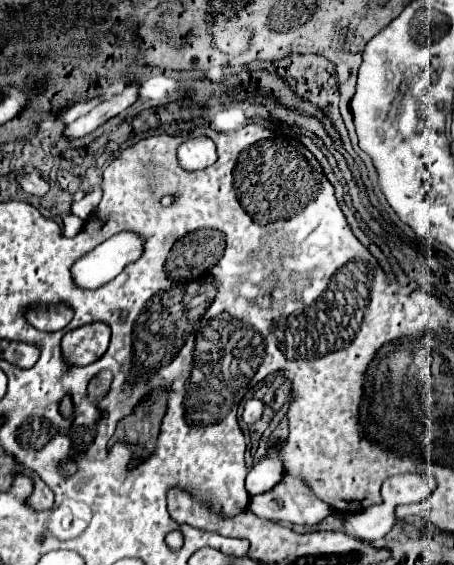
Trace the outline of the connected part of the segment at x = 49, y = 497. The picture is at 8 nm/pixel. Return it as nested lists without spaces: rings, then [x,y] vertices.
[[[49,487],[47,489],[35,489],[33,495],[29,497],[29,503],[33,505],[33,509],[39,509],[39,511],[51,509],[53,507],[53,491]]]

